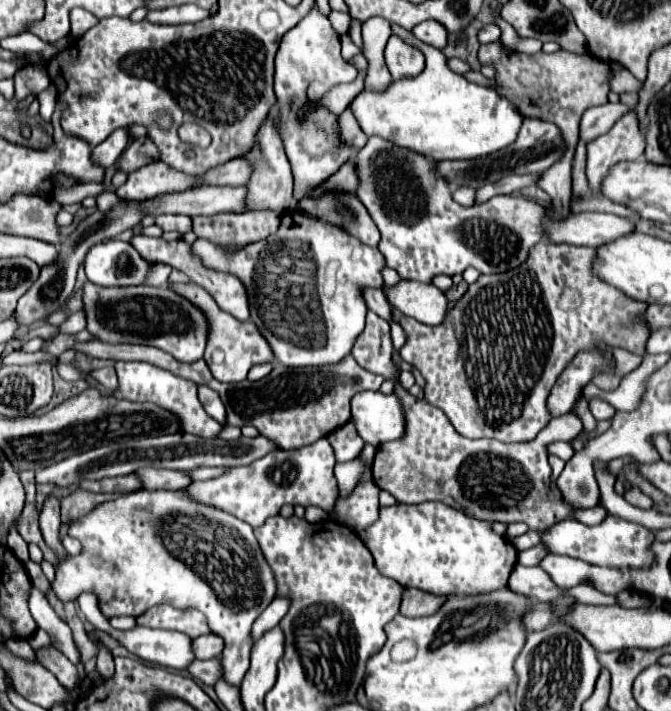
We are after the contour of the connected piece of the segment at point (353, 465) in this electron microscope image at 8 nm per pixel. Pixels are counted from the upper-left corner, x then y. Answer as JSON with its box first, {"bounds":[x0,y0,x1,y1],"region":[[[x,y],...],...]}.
{"bounds":[335,458,363,498],"region":[[[359,458],[353,460],[353,462],[345,462],[345,464],[335,466],[335,478],[337,478],[337,484],[339,484],[339,498],[349,496],[349,492],[357,484],[361,472],[363,472],[363,464],[361,464]]]}

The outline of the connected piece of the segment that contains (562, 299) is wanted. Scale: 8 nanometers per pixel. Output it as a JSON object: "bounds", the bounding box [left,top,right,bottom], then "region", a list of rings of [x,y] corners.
{"bounds":[399,242,649,442],"region":[[[539,242],[521,268],[493,276],[479,276],[455,308],[449,310],[443,324],[423,326],[409,316],[399,318],[399,324],[409,336],[399,352],[401,358],[423,374],[427,382],[425,402],[443,410],[461,436],[495,438],[499,442],[529,442],[547,426],[549,412],[545,402],[549,390],[577,352],[595,350],[595,342],[607,342],[639,356],[645,354],[649,332],[645,332],[641,324],[637,324],[637,328],[625,328],[625,324],[629,324],[641,308],[647,308],[647,304],[625,296],[621,290],[595,276],[595,254],[595,248]]]}

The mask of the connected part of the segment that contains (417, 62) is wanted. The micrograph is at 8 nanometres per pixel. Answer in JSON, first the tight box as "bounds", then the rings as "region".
{"bounds":[385,36,425,80],"region":[[[391,36],[385,48],[385,64],[393,80],[403,80],[403,78],[413,78],[423,72],[425,56],[417,48],[407,46],[401,38]]]}

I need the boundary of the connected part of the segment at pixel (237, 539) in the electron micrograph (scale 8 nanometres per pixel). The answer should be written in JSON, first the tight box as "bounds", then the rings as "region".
{"bounds":[51,490,277,684],"region":[[[137,490],[97,504],[91,512],[69,526],[69,536],[81,540],[85,552],[75,558],[71,556],[65,564],[57,566],[57,576],[51,586],[61,602],[77,600],[81,592],[93,590],[99,596],[99,608],[105,618],[137,618],[157,604],[171,604],[179,610],[195,608],[205,614],[211,632],[225,640],[225,650],[221,654],[225,682],[241,684],[253,648],[251,624],[277,594],[275,574],[247,522],[215,506],[201,504],[183,490]]]}

